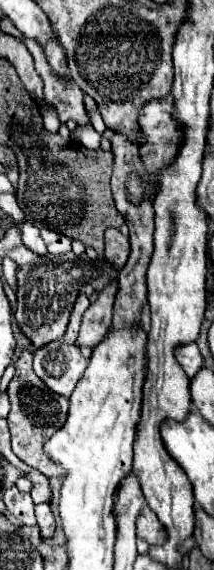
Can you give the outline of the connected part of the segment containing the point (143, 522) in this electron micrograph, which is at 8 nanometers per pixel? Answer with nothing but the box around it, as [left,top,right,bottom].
[137,505,165,545]

